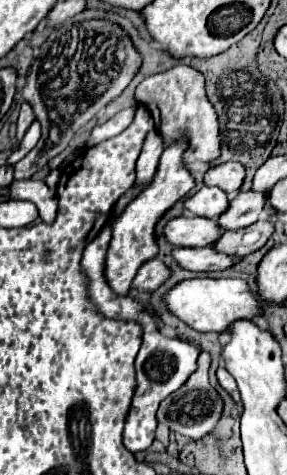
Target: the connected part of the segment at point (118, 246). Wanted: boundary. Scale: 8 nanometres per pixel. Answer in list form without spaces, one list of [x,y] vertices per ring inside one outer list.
[[[176,142],[174,146],[166,148],[160,156],[160,164],[154,174],[154,180],[124,208],[122,214],[112,214],[112,218],[108,222],[112,228],[112,240],[106,250],[104,276],[116,296],[126,296],[138,266],[158,254],[158,246],[154,240],[154,226],[156,226],[158,218],[168,208],[172,208],[172,204],[176,200],[180,200],[194,188],[194,178],[190,176],[190,172],[184,168],[184,162],[182,162],[184,148],[186,148],[186,142]]]

